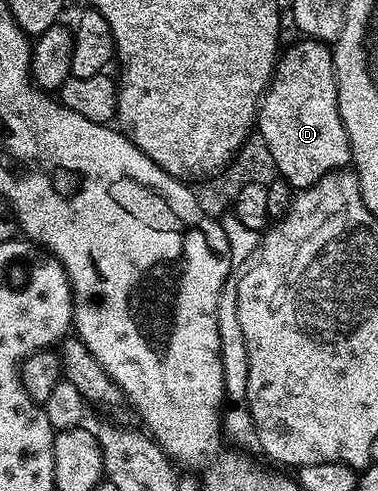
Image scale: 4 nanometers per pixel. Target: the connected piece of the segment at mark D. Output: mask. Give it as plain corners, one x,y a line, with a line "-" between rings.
298,39
281,50
274,67
274,76
260,98
260,131
265,131
269,149
274,149
282,173
290,177
290,188
301,191
312,187
324,175
345,170
351,164
350,140
338,110
338,80
334,74
334,54
325,41

